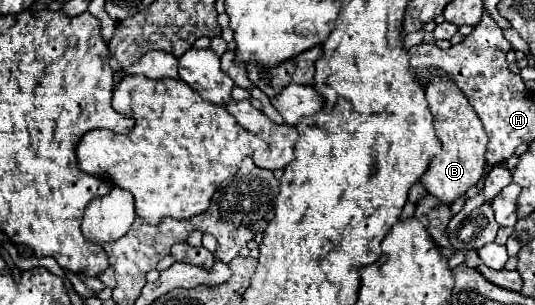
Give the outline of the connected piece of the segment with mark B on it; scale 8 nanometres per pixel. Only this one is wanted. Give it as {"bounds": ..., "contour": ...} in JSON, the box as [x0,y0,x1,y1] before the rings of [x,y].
{"bounds":[420,73,488,205],"contour":[[[432,73],[432,85],[426,89],[426,99],[430,103],[430,111],[434,113],[434,131],[442,143],[442,151],[430,161],[428,171],[424,173],[420,183],[432,197],[446,205],[452,205],[458,197],[466,195],[466,191],[480,181],[486,165],[484,153],[488,137],[478,115],[454,83],[438,79]]]}

